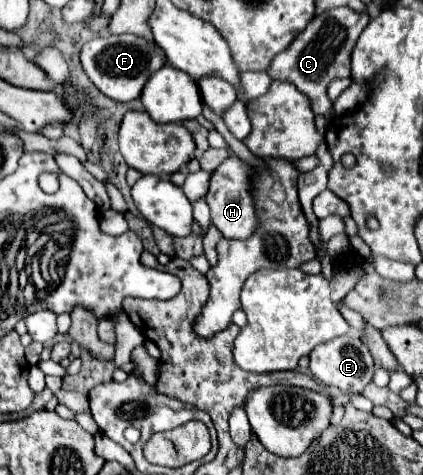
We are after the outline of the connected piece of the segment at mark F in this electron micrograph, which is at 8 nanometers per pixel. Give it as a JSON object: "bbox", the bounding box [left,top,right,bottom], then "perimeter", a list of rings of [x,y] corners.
{"bbox":[81,34,167,102],"perimeter":[[[101,34],[87,42],[81,50],[81,64],[91,82],[111,100],[131,102],[139,98],[145,82],[167,62],[165,52],[155,44],[135,34]]]}

